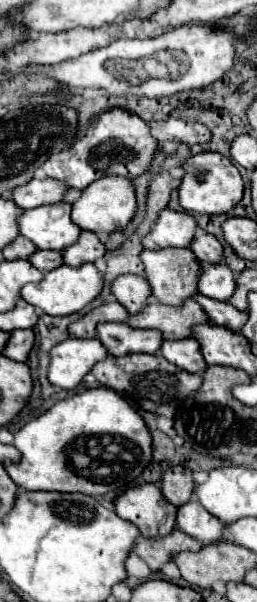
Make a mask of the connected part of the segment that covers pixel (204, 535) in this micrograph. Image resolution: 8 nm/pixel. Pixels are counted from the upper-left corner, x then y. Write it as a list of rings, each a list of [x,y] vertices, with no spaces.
[[[190,500],[176,512],[176,528],[196,538],[200,544],[212,544],[222,540],[222,522],[208,514],[202,504]]]

